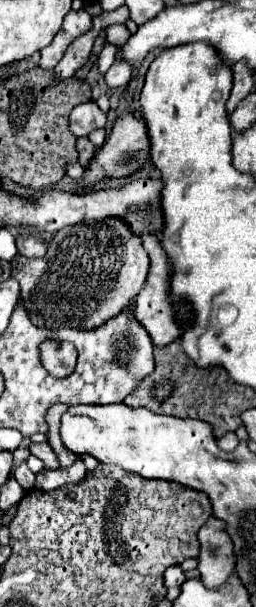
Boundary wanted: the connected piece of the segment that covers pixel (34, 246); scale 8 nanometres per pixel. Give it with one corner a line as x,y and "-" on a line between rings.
19,236
17,248
19,248
19,254
29,256
29,258
45,256
45,252
47,252
47,244
41,242
41,240
37,240
35,236

